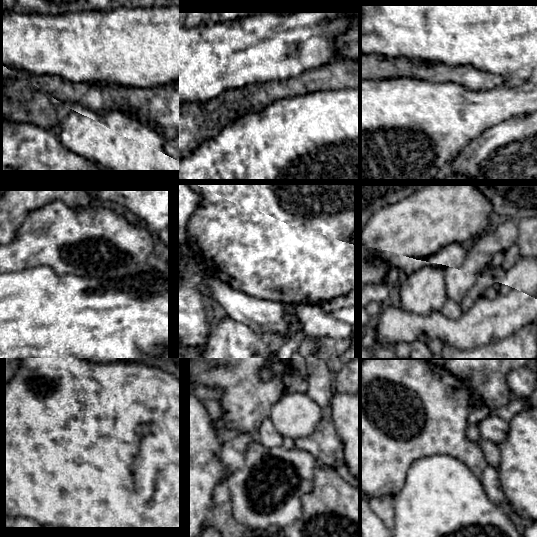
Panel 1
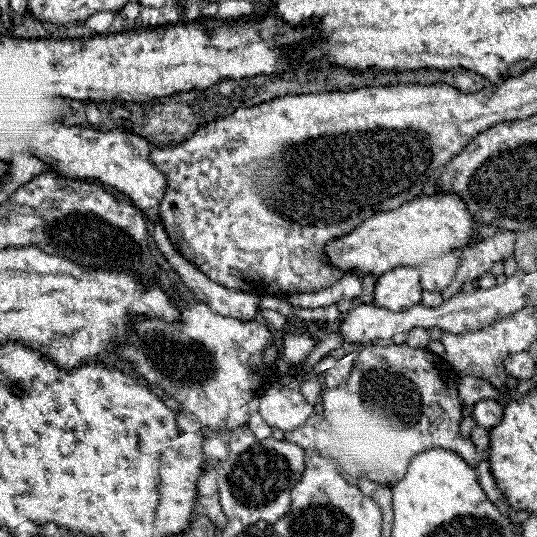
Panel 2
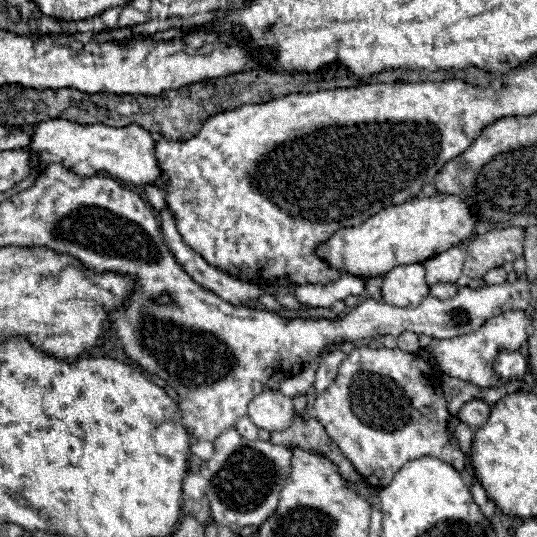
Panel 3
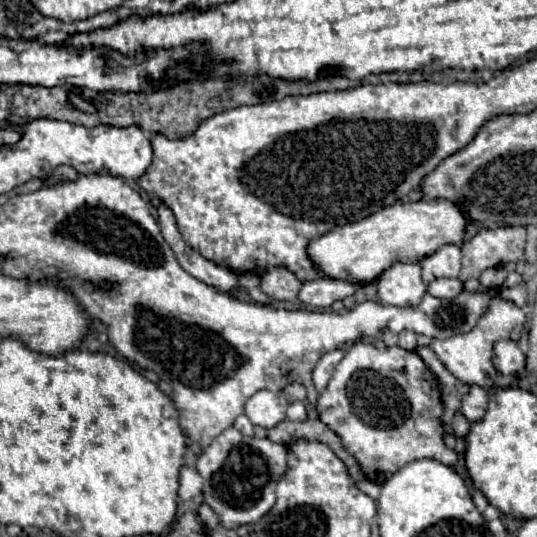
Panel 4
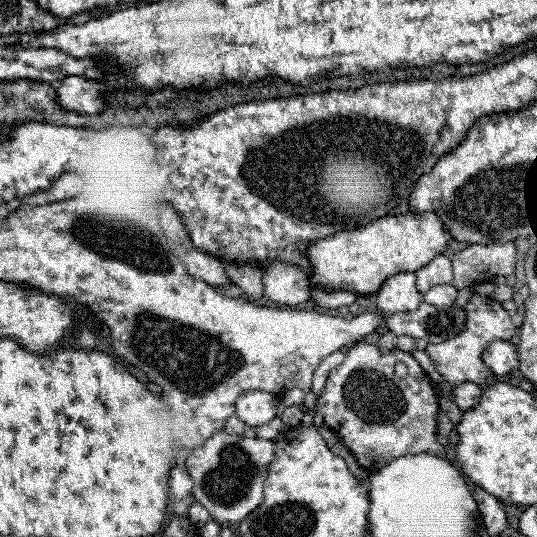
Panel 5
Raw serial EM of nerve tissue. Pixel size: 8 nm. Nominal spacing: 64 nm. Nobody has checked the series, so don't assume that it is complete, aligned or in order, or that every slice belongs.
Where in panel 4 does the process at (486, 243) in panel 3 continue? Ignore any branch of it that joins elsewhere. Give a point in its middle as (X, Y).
(490, 248)

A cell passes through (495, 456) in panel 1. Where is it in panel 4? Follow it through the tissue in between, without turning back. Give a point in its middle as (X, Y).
(461, 427)

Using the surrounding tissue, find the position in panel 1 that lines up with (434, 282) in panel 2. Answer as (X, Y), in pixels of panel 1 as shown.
(455, 285)

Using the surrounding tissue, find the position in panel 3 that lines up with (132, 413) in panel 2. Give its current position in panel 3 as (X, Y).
(142, 408)

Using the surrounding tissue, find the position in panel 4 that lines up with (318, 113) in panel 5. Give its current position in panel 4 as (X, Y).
(312, 114)

